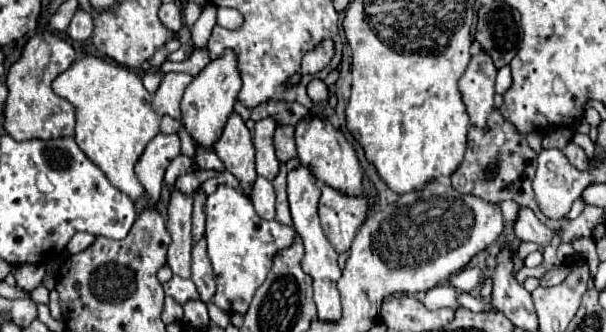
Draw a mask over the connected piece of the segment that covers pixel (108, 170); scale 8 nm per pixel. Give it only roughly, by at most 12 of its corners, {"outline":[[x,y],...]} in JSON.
{"outline":[[85,56],[55,82],[79,148],[133,202],[161,118],[141,78]]}

